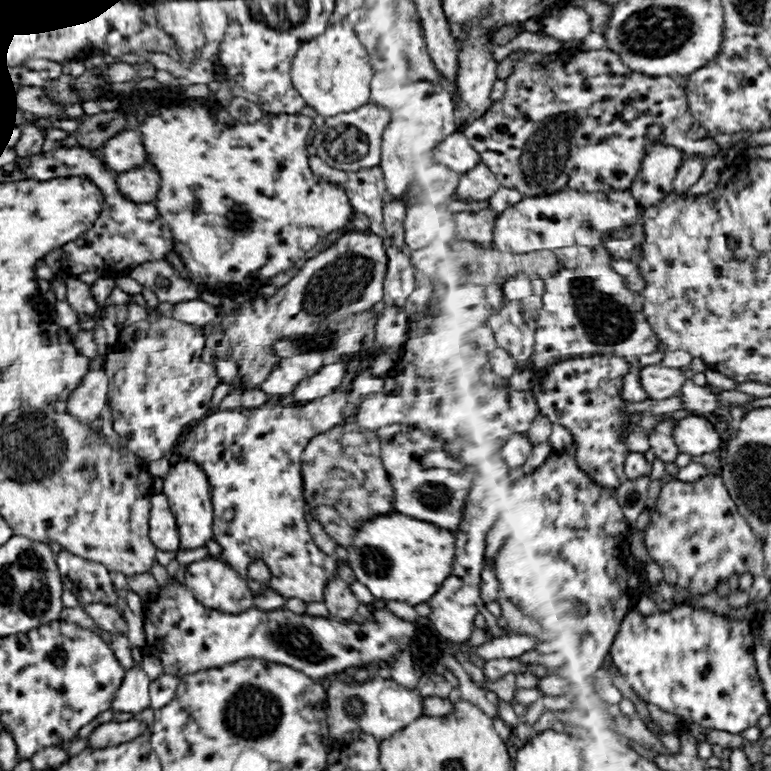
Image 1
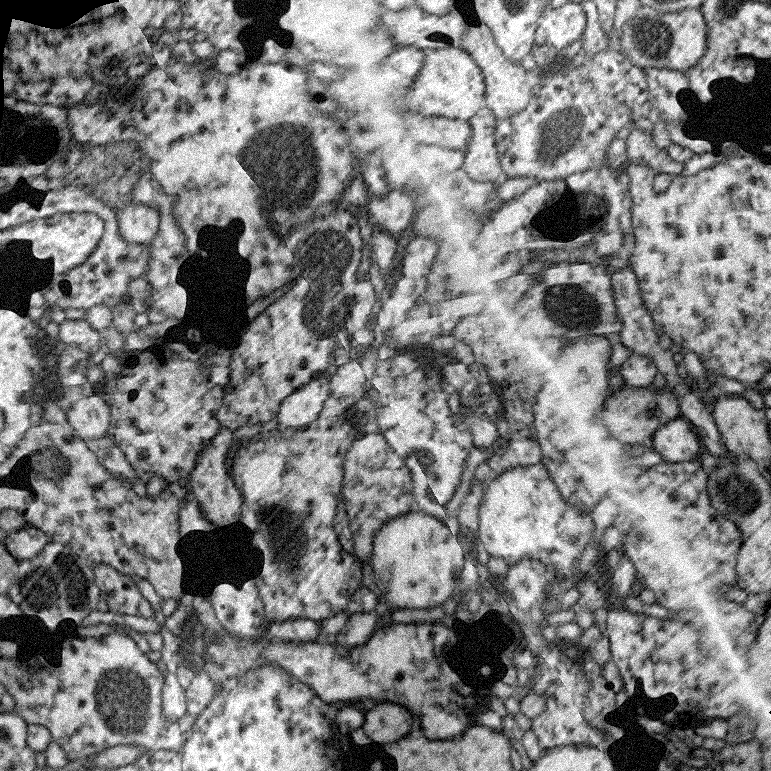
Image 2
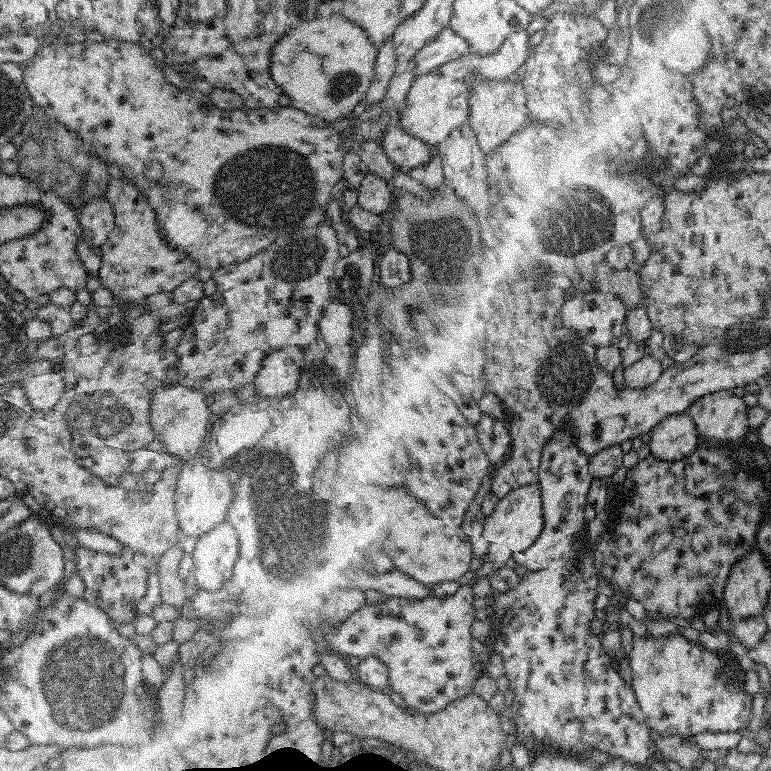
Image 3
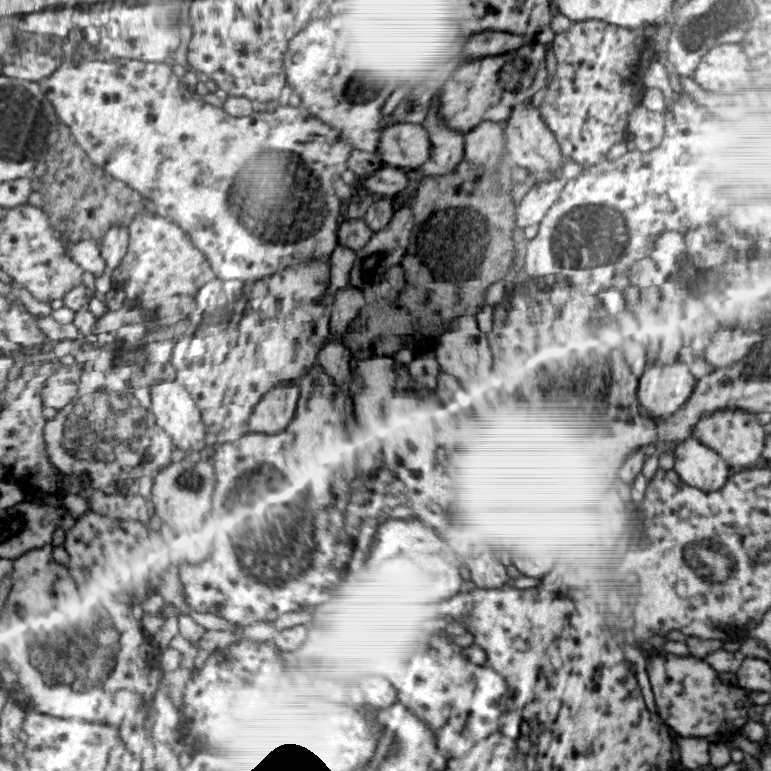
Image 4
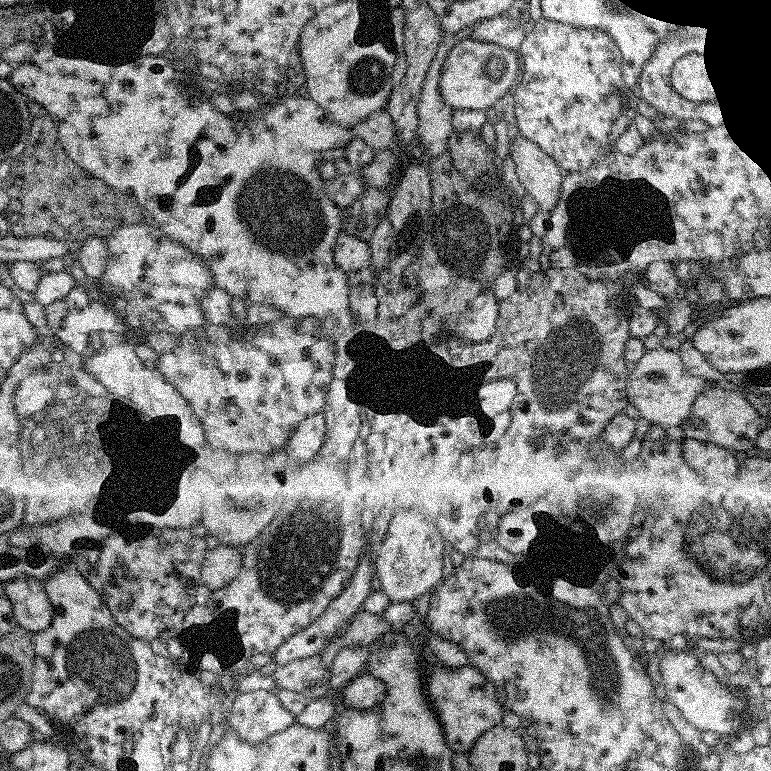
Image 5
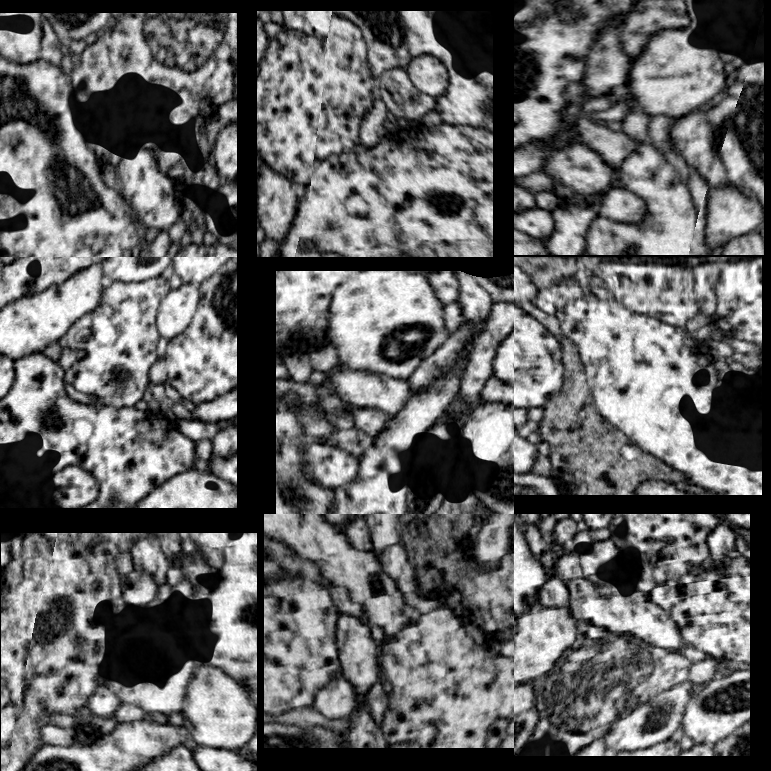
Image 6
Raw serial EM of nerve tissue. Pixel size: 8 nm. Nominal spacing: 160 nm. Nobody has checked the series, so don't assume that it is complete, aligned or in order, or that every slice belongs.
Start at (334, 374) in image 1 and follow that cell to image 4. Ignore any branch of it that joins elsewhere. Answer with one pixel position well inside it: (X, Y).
(347, 303)

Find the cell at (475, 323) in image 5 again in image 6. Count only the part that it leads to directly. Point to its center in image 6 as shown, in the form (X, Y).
(513, 452)

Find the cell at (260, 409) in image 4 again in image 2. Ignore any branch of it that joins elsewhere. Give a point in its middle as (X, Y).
(302, 407)

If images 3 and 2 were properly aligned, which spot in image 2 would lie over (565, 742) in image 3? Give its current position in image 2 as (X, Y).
(574, 770)

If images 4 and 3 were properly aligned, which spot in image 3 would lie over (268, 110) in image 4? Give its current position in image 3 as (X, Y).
(262, 106)

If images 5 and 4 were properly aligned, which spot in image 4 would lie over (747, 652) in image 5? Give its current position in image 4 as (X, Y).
(734, 660)

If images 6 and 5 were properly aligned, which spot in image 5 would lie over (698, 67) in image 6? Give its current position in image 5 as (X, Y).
(426, 553)

